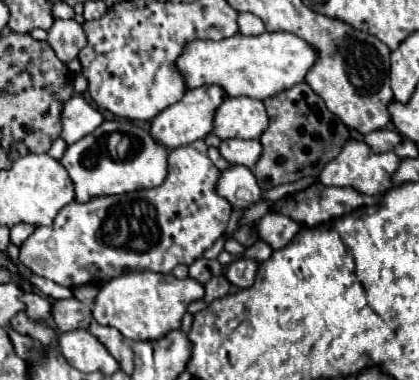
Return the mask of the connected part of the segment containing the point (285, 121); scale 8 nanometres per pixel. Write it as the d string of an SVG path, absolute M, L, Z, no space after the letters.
M305 82L269 96L263 104L269 114L269 128L259 138L263 154L253 168L261 190L297 182L307 176L317 178L323 166L335 158L335 154L339 154L339 146L349 140L349 128L327 110L325 102Z

